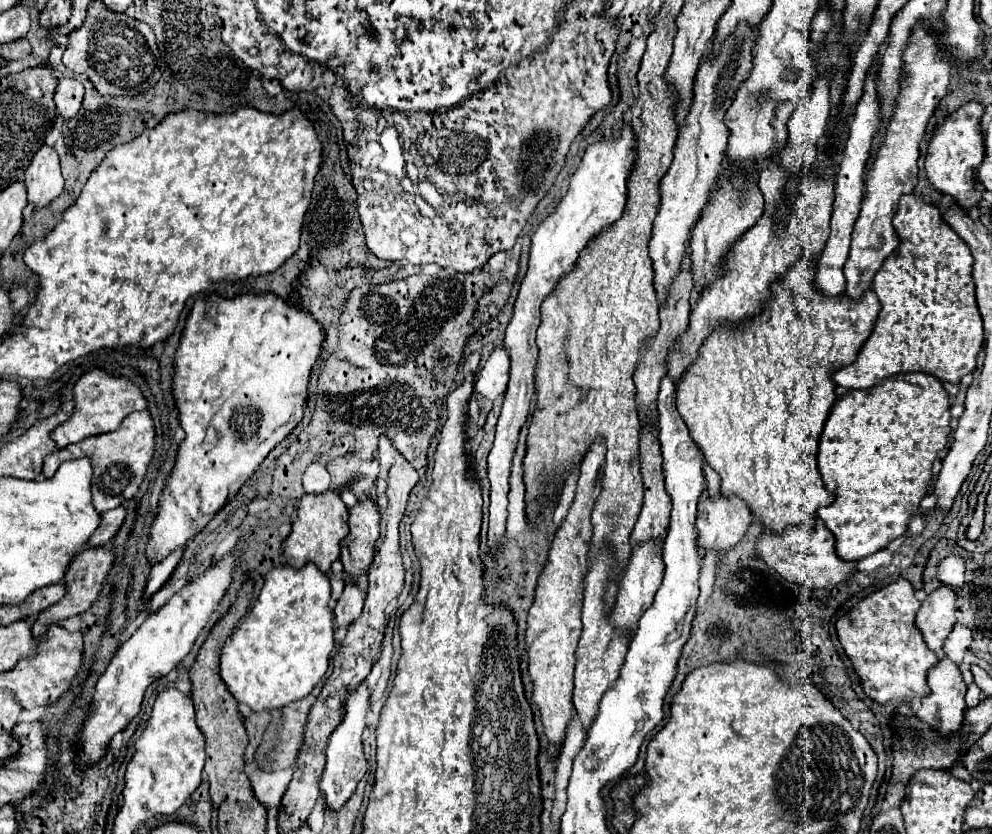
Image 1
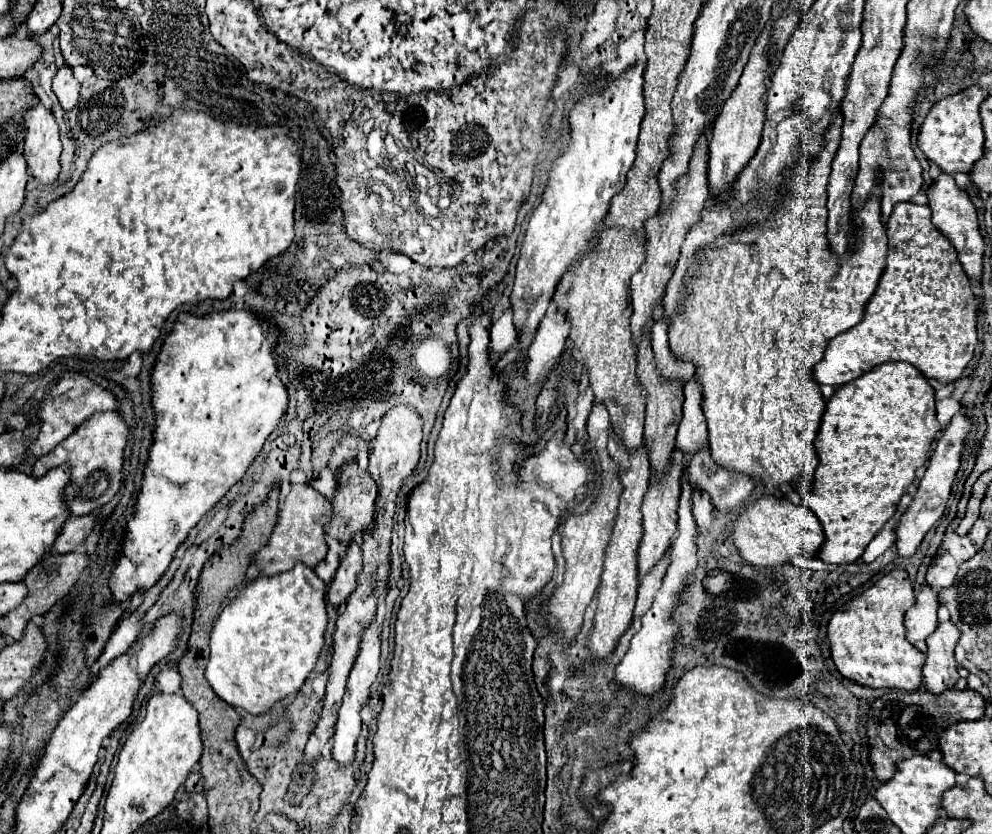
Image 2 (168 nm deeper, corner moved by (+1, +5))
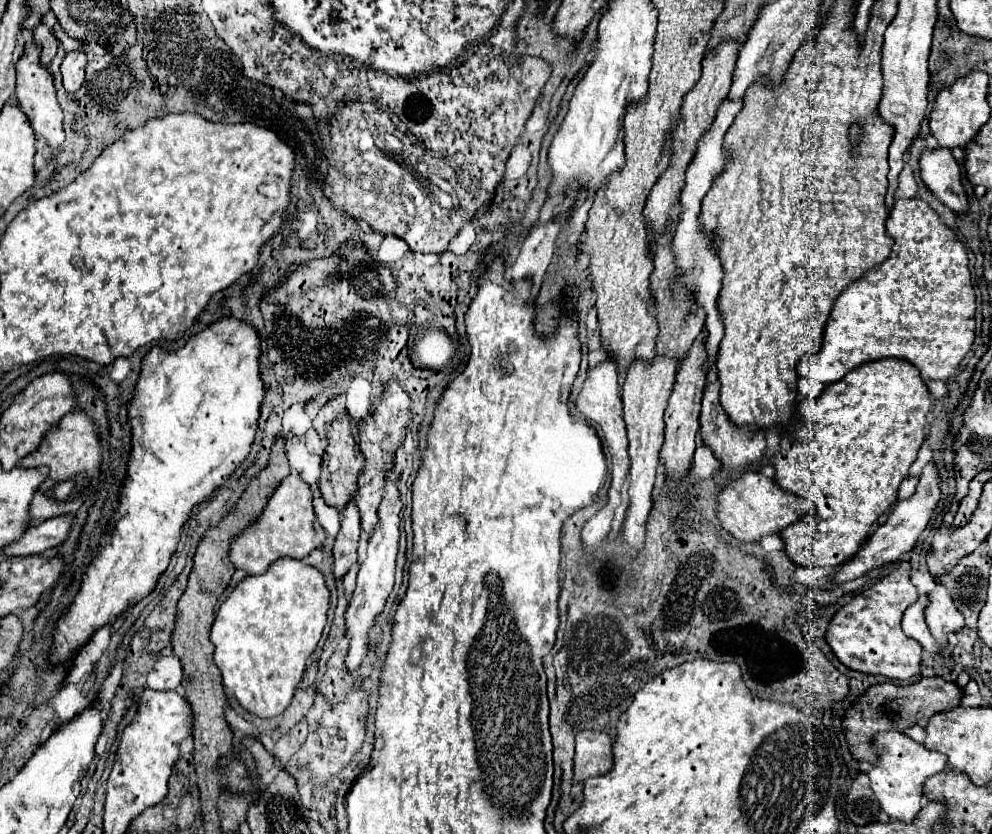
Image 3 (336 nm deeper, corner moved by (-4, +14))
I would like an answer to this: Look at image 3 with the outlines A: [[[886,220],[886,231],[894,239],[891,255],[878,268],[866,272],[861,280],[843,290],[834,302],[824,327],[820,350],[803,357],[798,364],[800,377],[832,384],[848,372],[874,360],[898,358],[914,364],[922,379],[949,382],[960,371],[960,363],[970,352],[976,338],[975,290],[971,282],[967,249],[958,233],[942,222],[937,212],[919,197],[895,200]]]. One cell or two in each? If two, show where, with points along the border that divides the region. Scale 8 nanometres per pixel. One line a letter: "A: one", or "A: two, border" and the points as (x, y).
A: one

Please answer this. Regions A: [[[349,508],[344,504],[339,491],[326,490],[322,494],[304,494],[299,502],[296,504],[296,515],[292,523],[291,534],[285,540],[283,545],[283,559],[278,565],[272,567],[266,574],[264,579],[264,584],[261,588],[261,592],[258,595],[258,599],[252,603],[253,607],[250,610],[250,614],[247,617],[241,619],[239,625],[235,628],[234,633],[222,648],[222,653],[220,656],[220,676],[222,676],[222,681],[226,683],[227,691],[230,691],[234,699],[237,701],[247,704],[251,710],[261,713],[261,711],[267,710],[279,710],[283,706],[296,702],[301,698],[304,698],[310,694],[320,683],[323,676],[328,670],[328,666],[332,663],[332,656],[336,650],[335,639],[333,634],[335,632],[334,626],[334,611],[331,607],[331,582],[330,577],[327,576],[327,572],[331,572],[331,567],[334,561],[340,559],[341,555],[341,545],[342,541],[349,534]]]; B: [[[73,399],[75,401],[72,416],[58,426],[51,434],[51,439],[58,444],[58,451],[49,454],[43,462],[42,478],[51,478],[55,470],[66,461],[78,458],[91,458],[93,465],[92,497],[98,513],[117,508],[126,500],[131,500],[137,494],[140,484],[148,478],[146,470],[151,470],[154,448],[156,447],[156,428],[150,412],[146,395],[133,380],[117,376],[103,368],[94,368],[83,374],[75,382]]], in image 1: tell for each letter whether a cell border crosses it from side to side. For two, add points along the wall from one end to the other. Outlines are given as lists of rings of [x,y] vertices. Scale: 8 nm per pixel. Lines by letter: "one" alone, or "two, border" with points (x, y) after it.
A: two, border (282, 562), (294, 567), (300, 567), (304, 563), (311, 561), (321, 571), (326, 573)
B: two, border (146, 410), (132, 411), (112, 431), (88, 436), (80, 441), (69, 443), (59, 448)

